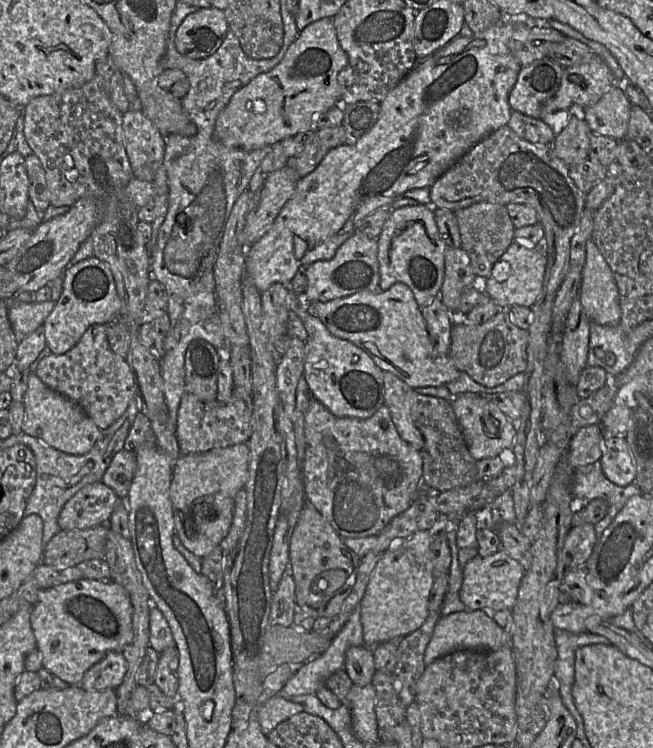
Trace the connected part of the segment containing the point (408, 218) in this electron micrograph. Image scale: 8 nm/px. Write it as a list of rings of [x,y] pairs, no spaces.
[[[417,204],[392,209],[377,237],[381,290],[389,289],[396,282],[404,283],[413,292],[420,308],[430,305],[439,295],[445,275],[444,252],[447,245],[438,231],[435,208]]]

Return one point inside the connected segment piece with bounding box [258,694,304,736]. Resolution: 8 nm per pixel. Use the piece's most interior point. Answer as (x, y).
(276, 709)

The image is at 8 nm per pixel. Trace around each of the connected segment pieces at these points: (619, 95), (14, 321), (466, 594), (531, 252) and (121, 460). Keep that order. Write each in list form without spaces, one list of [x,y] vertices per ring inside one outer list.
[[[612,85],[593,105],[581,111],[590,130],[620,141],[626,137],[632,104],[625,92]]]
[[[56,302],[18,303],[8,307],[8,319],[18,342],[42,326]]]
[[[503,549],[487,557],[478,555],[462,569],[463,581],[459,597],[468,610],[483,610],[485,612],[512,610],[525,573],[526,570],[522,565],[511,558]]]
[[[513,240],[500,260],[509,264],[508,277],[504,281],[498,281],[492,275],[483,279],[482,292],[487,294],[502,309],[509,309],[514,305],[531,308],[542,291],[547,256],[540,250],[527,248]]]
[[[121,450],[111,460],[101,482],[111,488],[120,499],[126,500],[136,469],[135,453]]]

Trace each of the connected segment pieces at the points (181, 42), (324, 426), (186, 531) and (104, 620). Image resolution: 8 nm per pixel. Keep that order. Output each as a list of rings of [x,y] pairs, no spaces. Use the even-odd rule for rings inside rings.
[[[201,8],[185,17],[175,34],[177,51],[190,59],[206,59],[220,47],[229,30],[224,11]]]
[[[313,398],[308,411],[305,415],[305,438],[306,438],[306,450],[305,457],[300,465],[304,492],[306,495],[306,501],[312,504],[322,516],[331,524],[335,531],[342,538],[363,538],[369,536],[377,536],[390,522],[391,520],[407,510],[413,500],[419,495],[419,488],[421,488],[423,480],[423,459],[420,452],[403,440],[391,417],[390,411],[386,405],[383,405],[379,410],[367,419],[358,419],[351,417],[338,417],[332,414],[321,402],[316,398]],[[379,456],[388,456],[397,461],[400,471],[401,478],[396,485],[387,485],[379,476],[376,467],[375,460]]]
[[[248,443],[212,450],[199,454],[181,454],[174,463],[170,498],[175,520],[175,533],[194,555],[203,558],[210,554],[228,534],[234,512],[237,492],[244,488],[248,479],[250,448]]]
[[[81,579],[39,591],[30,621],[43,668],[70,685],[80,684],[84,674],[108,652],[122,652],[131,643],[134,636],[132,616],[128,592],[111,580]]]

